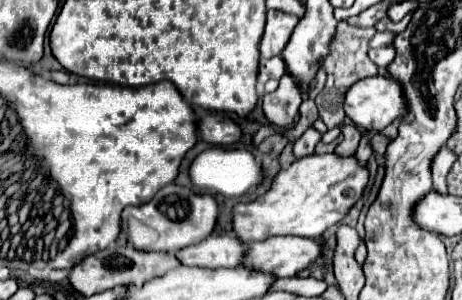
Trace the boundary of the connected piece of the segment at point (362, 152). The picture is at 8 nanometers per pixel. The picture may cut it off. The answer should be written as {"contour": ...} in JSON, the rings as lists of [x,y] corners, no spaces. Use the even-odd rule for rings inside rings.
{"contour":[[[366,131],[363,133],[362,138],[359,143],[359,147],[355,153],[357,160],[359,160],[360,165],[366,165],[368,160],[372,156],[372,149],[370,147],[371,137],[375,135],[375,131]]]}

